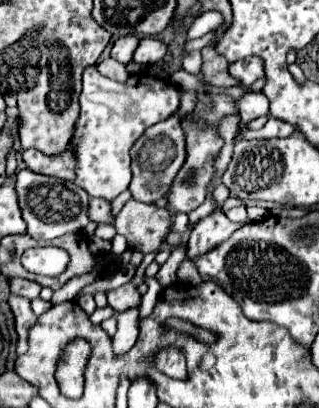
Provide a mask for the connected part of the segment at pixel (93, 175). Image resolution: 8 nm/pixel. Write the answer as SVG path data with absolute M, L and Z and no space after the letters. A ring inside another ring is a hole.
M95 67L83 73L81 115L71 137L77 157L75 185L83 187L91 197L113 201L131 181L129 149L143 135L143 131L163 119L169 119L179 109L179 89L165 79L149 77L145 71L131 75L125 83L99 75ZM83 121L83 125L81 125Z

